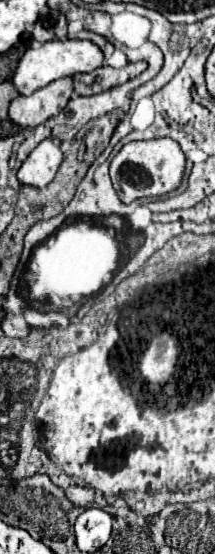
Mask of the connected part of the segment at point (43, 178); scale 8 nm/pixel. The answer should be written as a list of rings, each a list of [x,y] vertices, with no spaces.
[[[42,140],[28,154],[22,168],[18,170],[18,180],[22,184],[30,184],[30,186],[46,186],[54,180],[60,164],[62,164],[60,142]]]

